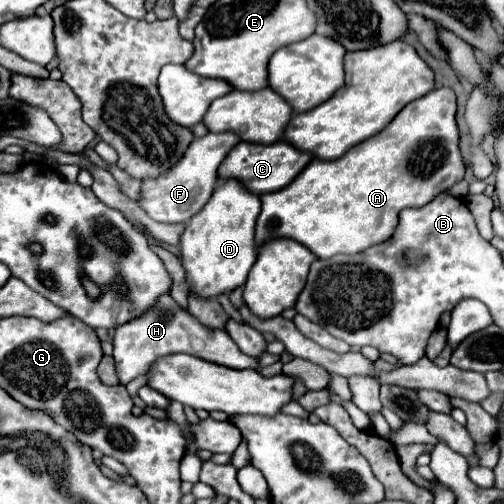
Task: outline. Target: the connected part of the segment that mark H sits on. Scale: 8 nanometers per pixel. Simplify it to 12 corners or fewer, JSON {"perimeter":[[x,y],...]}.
{"perimeter":[[162,294],[112,344],[120,384],[158,358],[190,354],[256,368],[226,330]]}

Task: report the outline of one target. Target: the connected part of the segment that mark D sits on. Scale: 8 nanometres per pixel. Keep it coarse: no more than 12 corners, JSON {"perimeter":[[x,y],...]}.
{"perimeter":[[222,178],[180,240],[190,292],[240,288],[260,196]]}

